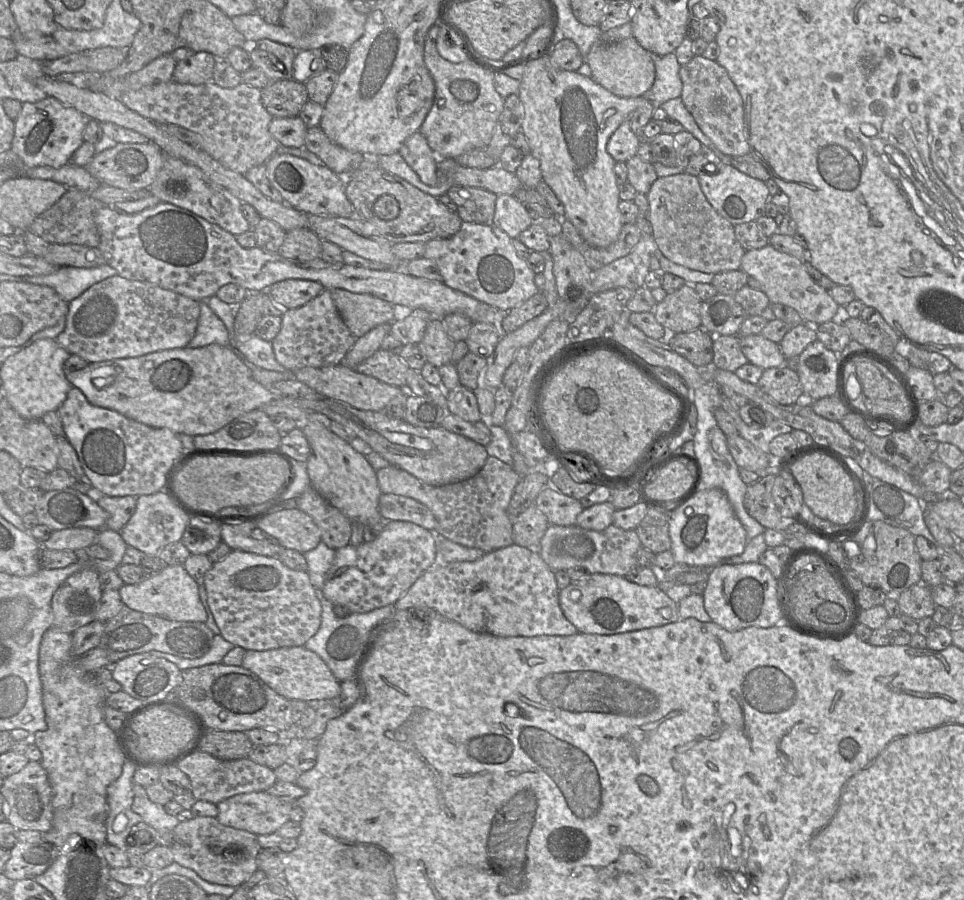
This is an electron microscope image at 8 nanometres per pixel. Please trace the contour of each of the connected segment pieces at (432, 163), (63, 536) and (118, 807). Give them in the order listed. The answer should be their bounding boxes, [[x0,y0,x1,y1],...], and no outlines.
[[399,131,440,185],[40,527,98,551],[106,761,142,852]]

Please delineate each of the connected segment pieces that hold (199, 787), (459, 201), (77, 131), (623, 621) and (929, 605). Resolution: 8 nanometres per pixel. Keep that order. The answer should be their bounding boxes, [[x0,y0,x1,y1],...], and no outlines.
[[177,751,277,805],[447,185,497,225],[19,97,91,168],[559,573,681,635],[896,583,936,621]]

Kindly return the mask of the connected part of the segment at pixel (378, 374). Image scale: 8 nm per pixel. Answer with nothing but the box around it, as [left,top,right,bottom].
[355,351,409,390]

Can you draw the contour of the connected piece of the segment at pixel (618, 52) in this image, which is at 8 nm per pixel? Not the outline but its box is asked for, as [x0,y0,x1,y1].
[585,37,655,98]

